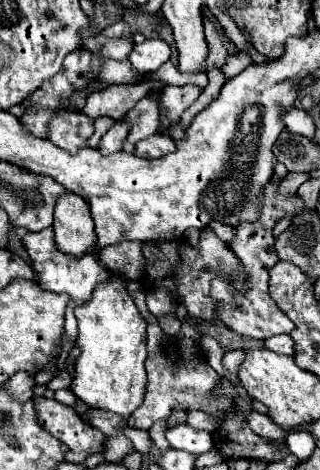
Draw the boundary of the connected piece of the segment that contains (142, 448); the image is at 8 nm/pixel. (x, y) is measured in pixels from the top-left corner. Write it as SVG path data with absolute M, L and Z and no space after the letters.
M130 427L130 431L126 431L126 435L130 435L130 439L132 439L132 443L134 443L134 447L136 447L138 453L148 453L148 449L150 449L148 431L132 429L132 427Z

